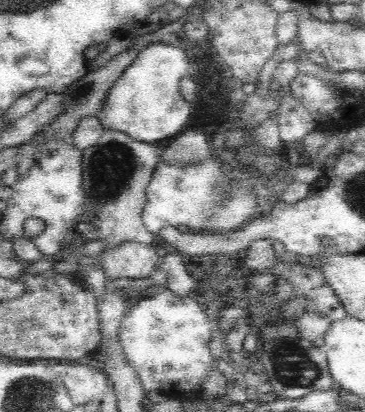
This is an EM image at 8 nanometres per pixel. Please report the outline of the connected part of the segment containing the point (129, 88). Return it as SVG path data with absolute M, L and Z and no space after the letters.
M149 44L107 92L99 120L109 130L119 130L137 142L157 142L179 136L191 116L191 104L181 94L181 78L187 76L189 60L175 44Z

